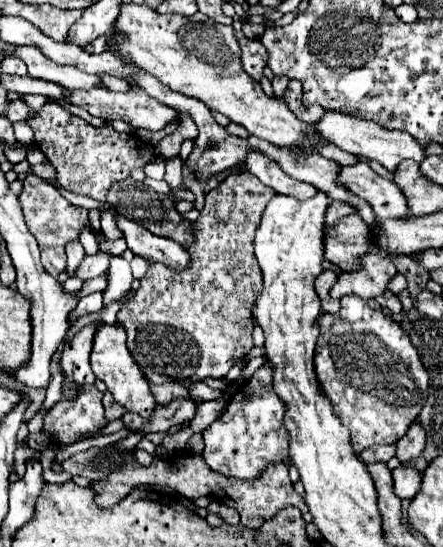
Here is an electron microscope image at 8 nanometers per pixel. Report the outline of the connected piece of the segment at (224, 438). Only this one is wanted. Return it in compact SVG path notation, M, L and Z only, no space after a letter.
M267 361L229 399L227 411L205 431L205 463L223 475L237 479L259 479L271 463L289 463L289 433L285 429L285 403L273 389L273 365Z

